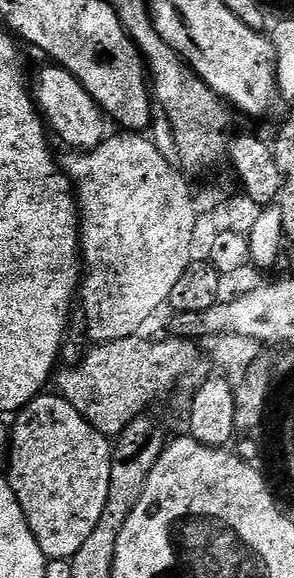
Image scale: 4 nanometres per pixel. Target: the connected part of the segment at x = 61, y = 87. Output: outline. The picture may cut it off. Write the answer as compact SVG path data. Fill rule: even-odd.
M46 65L36 73L39 82L37 103L53 132L54 138L64 143L64 148L73 151L91 151L97 149L113 135L113 123L99 102L73 77L73 73L58 65ZM56 135L56 136L55 136Z

